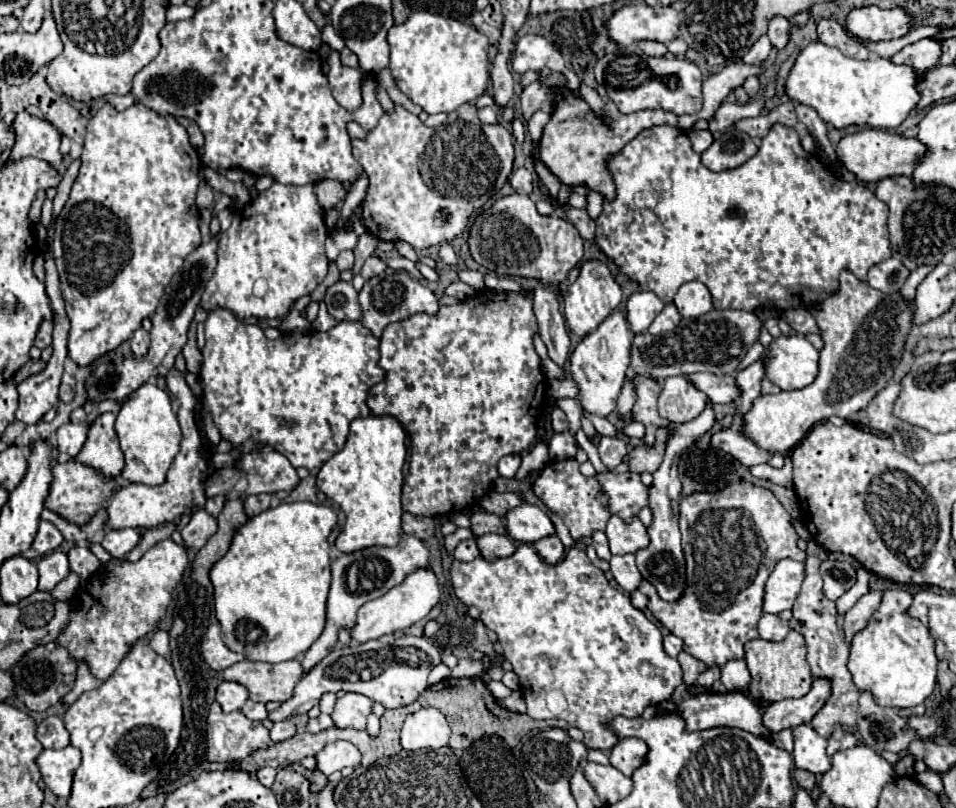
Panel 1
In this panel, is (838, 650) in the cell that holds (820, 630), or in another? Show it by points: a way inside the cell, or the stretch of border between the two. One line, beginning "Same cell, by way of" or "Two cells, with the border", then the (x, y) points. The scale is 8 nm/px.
Same cell, by way of (832, 641)

